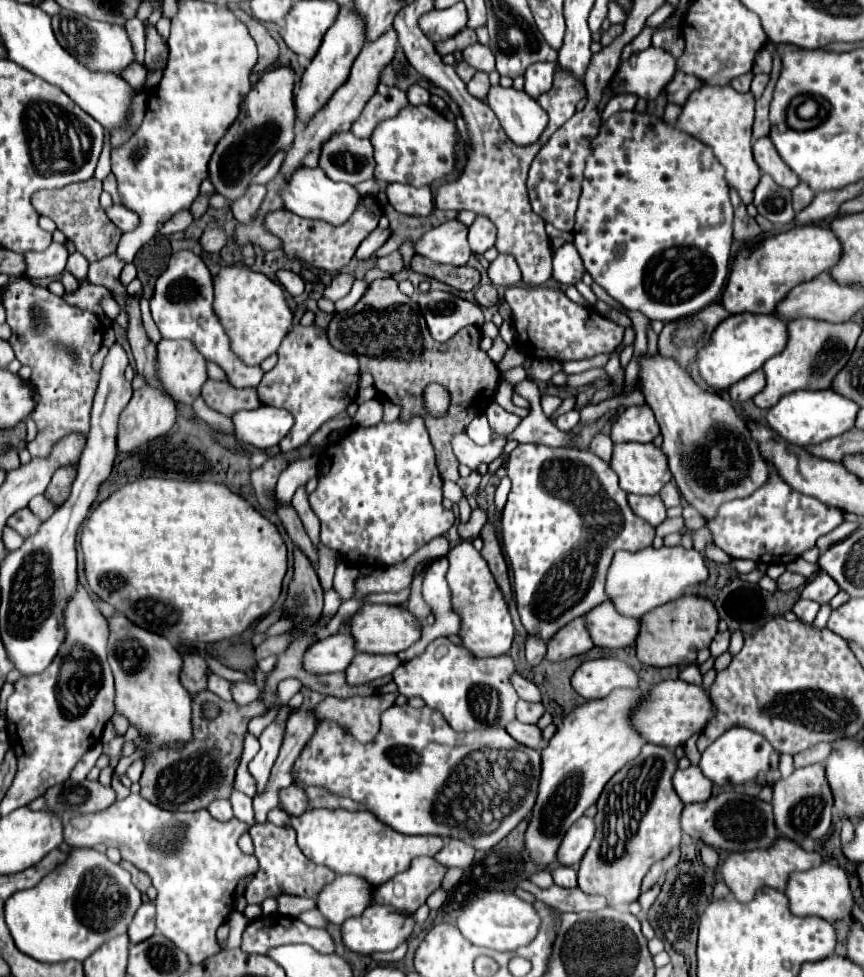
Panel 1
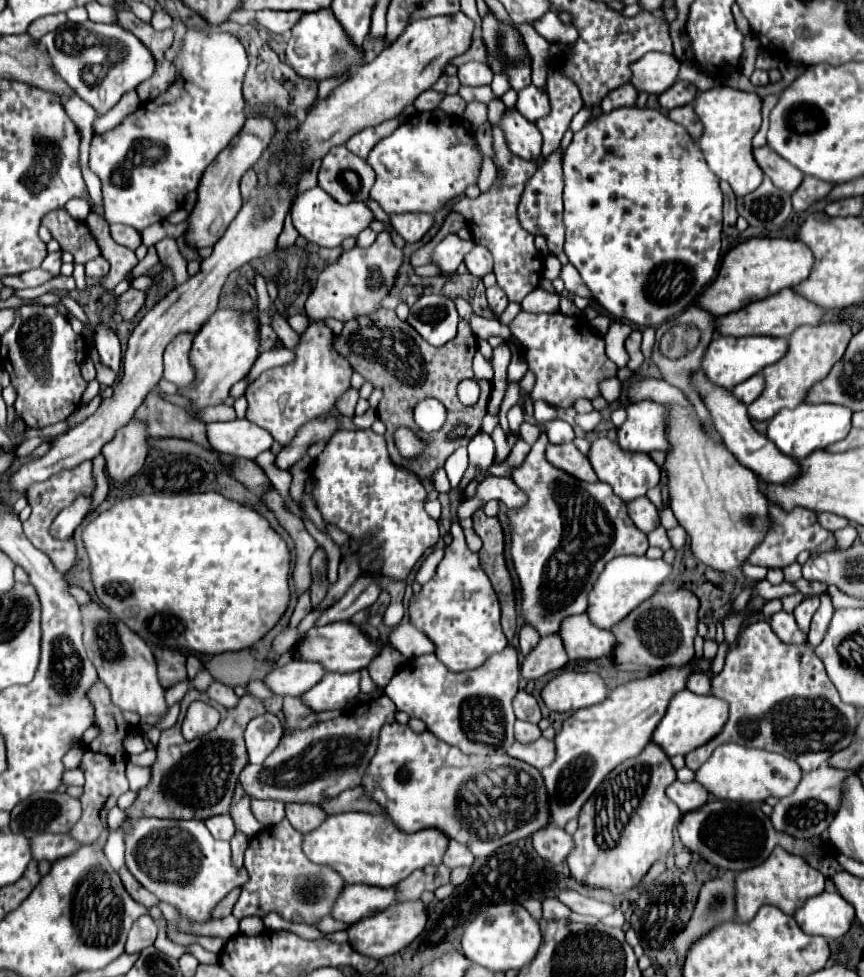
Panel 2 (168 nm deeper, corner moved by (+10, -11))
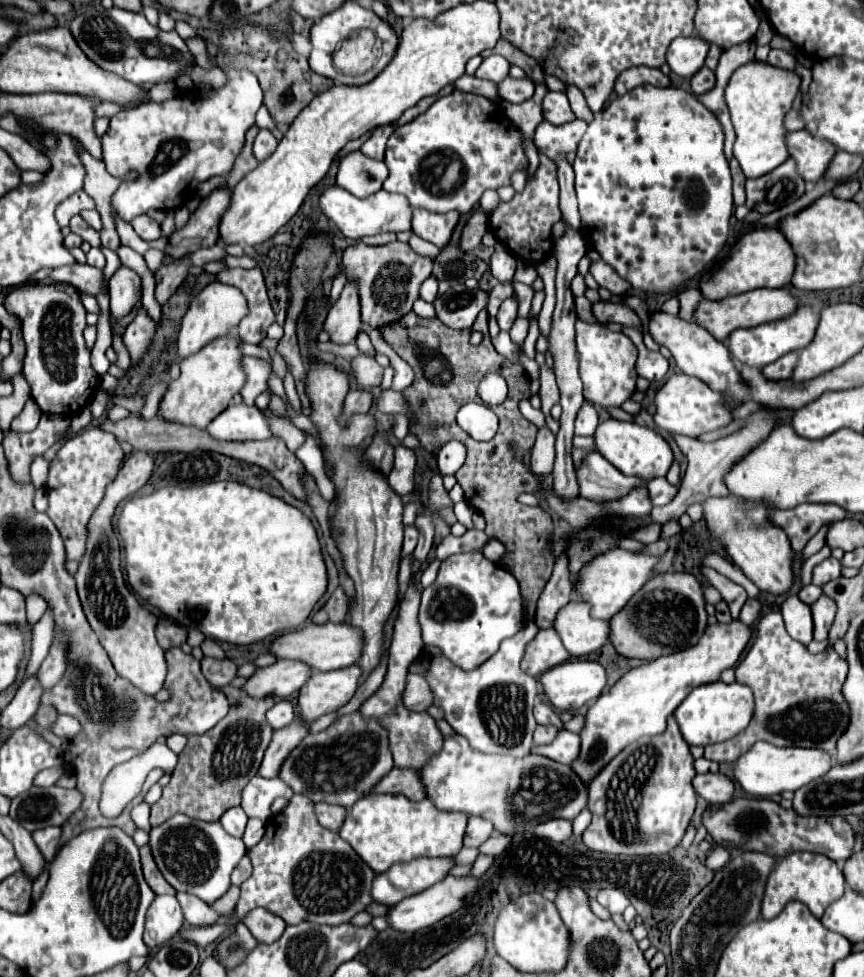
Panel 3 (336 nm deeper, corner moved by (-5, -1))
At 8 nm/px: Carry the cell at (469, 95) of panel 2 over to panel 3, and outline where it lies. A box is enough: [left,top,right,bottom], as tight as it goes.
[497,77,535,103]

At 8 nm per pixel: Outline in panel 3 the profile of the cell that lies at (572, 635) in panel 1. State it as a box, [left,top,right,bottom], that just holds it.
[523,629,571,677]

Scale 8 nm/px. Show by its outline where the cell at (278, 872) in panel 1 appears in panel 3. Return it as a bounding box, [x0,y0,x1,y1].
[235,795,371,925]

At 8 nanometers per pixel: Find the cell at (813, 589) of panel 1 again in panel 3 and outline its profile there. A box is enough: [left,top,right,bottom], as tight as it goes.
[811,595,837,639]

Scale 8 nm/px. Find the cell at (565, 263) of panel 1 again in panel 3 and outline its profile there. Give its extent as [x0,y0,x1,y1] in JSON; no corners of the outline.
[589,261,629,295]

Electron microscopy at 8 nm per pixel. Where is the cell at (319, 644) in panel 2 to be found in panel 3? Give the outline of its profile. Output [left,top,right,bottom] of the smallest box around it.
[271,621,363,671]

